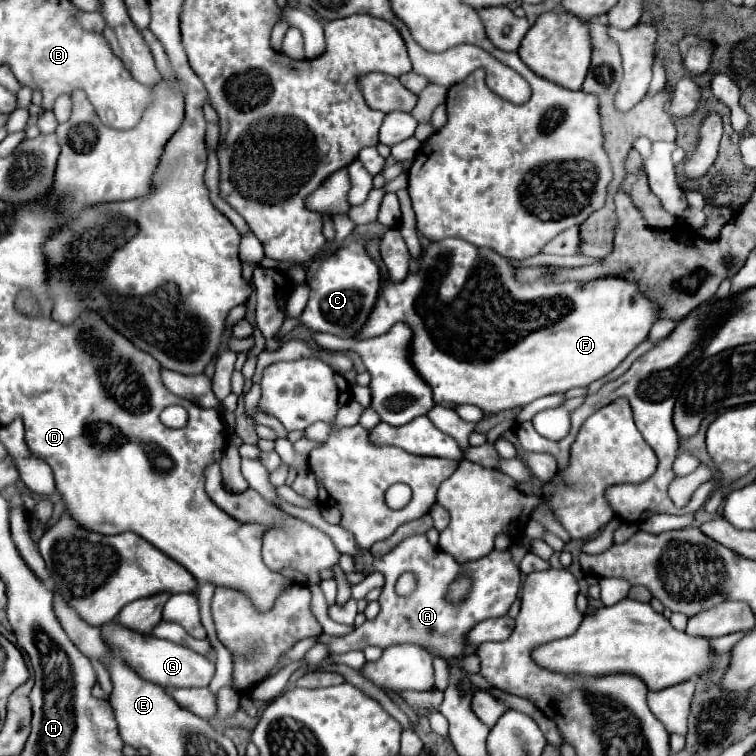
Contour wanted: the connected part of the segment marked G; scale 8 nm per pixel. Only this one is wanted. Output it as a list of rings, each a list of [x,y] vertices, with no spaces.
[[[107,623],[101,627],[103,637],[107,639],[111,651],[127,661],[129,667],[135,667],[135,671],[155,685],[167,687],[167,689],[179,689],[179,687],[207,687],[215,675],[215,663],[211,663],[207,657],[183,647],[175,645],[165,639],[157,639],[153,635],[137,635],[135,631],[123,629],[117,623]]]

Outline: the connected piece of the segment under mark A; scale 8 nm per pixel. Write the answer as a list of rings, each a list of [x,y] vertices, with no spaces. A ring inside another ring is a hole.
[[[279,499],[279,507],[299,519],[309,521],[311,525],[319,527],[323,533],[327,533],[335,547],[341,553],[349,553],[363,561],[363,567],[367,573],[383,573],[385,575],[385,589],[381,591],[379,603],[381,613],[373,621],[365,621],[361,627],[355,627],[345,637],[331,637],[327,633],[321,633],[317,643],[323,643],[329,651],[329,655],[341,655],[349,651],[363,651],[369,645],[387,649],[397,643],[417,643],[425,647],[431,655],[445,655],[445,657],[459,657],[467,655],[467,631],[475,627],[479,621],[485,621],[489,617],[505,615],[511,607],[511,603],[517,597],[519,585],[521,585],[521,573],[517,565],[511,561],[511,555],[507,551],[491,551],[487,557],[469,561],[469,563],[457,563],[451,555],[443,553],[439,547],[433,547],[425,535],[411,535],[403,539],[397,547],[393,547],[387,555],[375,557],[371,551],[363,551],[357,543],[353,533],[343,529],[341,525],[331,525],[321,517],[319,505],[311,507],[297,507],[287,503],[285,499]],[[401,573],[413,573],[417,587],[409,597],[399,597],[395,593],[395,583]],[[469,577],[471,579],[471,591],[465,599],[451,603],[447,601],[449,585],[459,579]]]

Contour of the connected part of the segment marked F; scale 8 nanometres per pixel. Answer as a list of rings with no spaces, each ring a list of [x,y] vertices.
[[[443,239],[443,241],[437,241],[437,243],[431,243],[425,251],[423,251],[423,257],[421,257],[421,271],[419,273],[409,273],[401,283],[393,283],[389,281],[381,293],[379,293],[379,299],[367,319],[367,327],[363,327],[363,331],[357,335],[359,339],[367,339],[367,337],[375,337],[375,335],[381,335],[385,331],[391,329],[393,323],[397,321],[405,321],[411,325],[413,329],[413,347],[411,347],[411,359],[413,359],[413,365],[415,369],[419,371],[419,375],[431,383],[431,389],[433,389],[433,399],[435,403],[441,403],[441,401],[449,401],[449,403],[459,403],[459,405],[465,405],[465,403],[471,403],[471,405],[477,405],[481,411],[487,411],[487,413],[499,413],[499,411],[505,411],[505,409],[513,409],[513,407],[523,407],[539,397],[545,397],[545,395],[551,395],[551,393],[559,393],[559,391],[567,391],[567,389],[573,389],[573,387],[585,387],[601,377],[605,377],[609,371],[613,371],[627,355],[629,351],[633,351],[641,341],[645,341],[651,325],[659,319],[657,317],[657,309],[655,309],[655,303],[649,301],[645,295],[641,295],[637,291],[637,287],[625,279],[619,279],[619,277],[607,277],[607,279],[597,279],[597,281],[591,281],[591,283],[585,283],[585,285],[579,285],[579,283],[561,283],[561,285],[555,285],[555,283],[545,283],[547,279],[539,279],[535,283],[529,283],[529,285],[519,285],[515,279],[513,279],[513,267],[509,265],[507,259],[503,259],[501,255],[497,255],[495,251],[491,249],[485,249],[485,247],[473,247],[471,243],[467,241],[461,241],[461,239]]]

